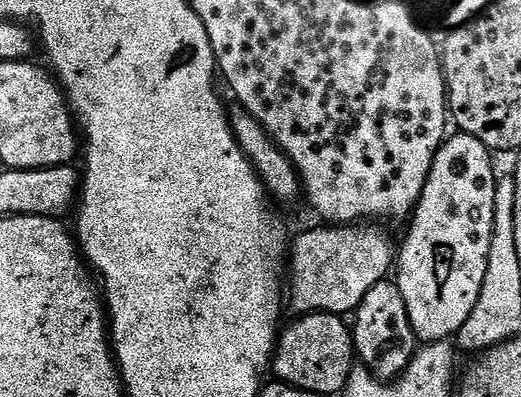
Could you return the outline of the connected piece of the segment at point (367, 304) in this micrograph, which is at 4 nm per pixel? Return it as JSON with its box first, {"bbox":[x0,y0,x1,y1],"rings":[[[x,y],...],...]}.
{"bbox":[353,281,417,381],"rings":[[[384,281],[373,285],[373,289],[365,293],[361,305],[353,313],[353,334],[355,353],[362,366],[369,368],[378,379],[384,381],[397,379],[402,375],[416,353],[417,340],[398,282]]]}

